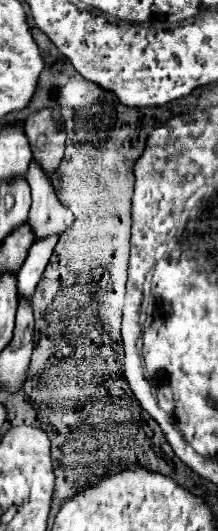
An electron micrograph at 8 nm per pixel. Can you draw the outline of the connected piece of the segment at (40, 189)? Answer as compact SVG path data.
M30 162L26 180L32 188L32 208L28 222L34 230L34 236L44 238L48 234L62 234L72 224L72 214L60 204L50 176L46 176L38 164Z

